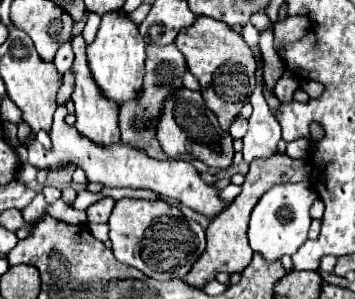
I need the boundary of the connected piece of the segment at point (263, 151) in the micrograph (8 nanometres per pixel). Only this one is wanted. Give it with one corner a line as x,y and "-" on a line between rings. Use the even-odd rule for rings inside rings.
247,22
247,26
243,26
241,36
245,38
245,42
249,44
249,48
255,54
255,62
257,62
257,84
251,96
251,106
253,106
253,114
249,118
249,130
243,138
243,160
249,164
255,158
267,158
277,150
277,142
281,140
281,130
279,130
279,122
277,118
271,114
267,100
263,96
263,56
261,56
261,48
259,48
259,32
255,30
253,24

